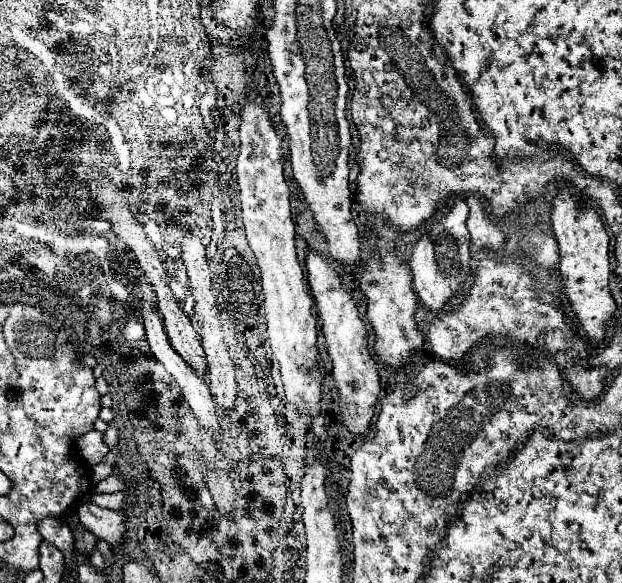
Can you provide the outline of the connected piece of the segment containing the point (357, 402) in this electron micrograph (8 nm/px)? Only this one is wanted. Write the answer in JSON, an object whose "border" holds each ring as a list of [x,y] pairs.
{"border":[[[312,251],[306,259],[308,265],[308,283],[312,289],[312,295],[318,305],[318,317],[322,321],[322,333],[326,339],[326,351],[332,359],[332,377],[340,395],[340,419],[342,425],[358,437],[364,437],[370,433],[370,421],[374,415],[374,407],[380,395],[380,379],[376,363],[368,351],[368,331],[360,319],[360,313],[356,309],[356,303],[352,297],[344,291],[342,277],[338,271],[324,263],[324,259]]]}

